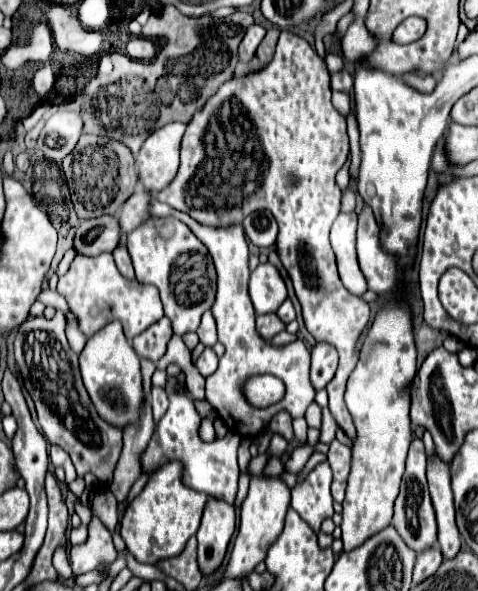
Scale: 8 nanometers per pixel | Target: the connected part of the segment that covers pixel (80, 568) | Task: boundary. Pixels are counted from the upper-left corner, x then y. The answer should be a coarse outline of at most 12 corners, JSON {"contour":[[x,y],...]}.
{"contour":[[94,517],[88,541],[70,549],[74,575],[116,559],[108,529]]}

